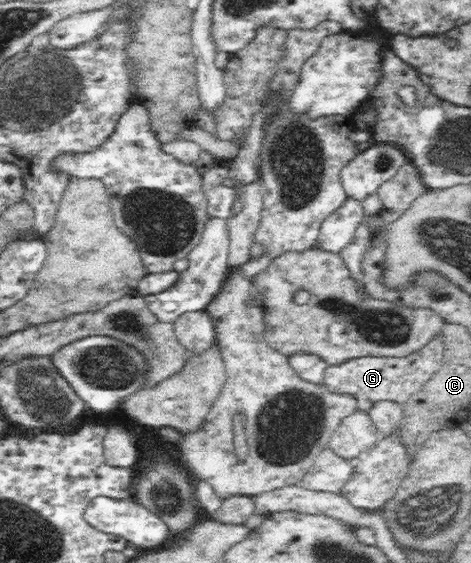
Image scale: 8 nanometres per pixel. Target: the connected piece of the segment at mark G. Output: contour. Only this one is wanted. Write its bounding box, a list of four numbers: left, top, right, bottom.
[323,337,443,413]

